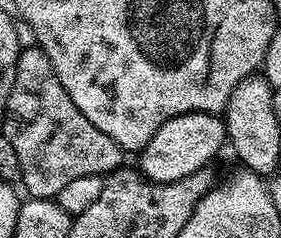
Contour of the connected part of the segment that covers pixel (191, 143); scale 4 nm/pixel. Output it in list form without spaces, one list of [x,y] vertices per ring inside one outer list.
[[[192,112],[181,114],[156,132],[152,140],[140,152],[141,165],[149,177],[159,182],[175,182],[184,180],[184,176],[192,176],[192,172],[205,170],[211,165],[210,161],[227,145],[226,123],[217,114]]]

